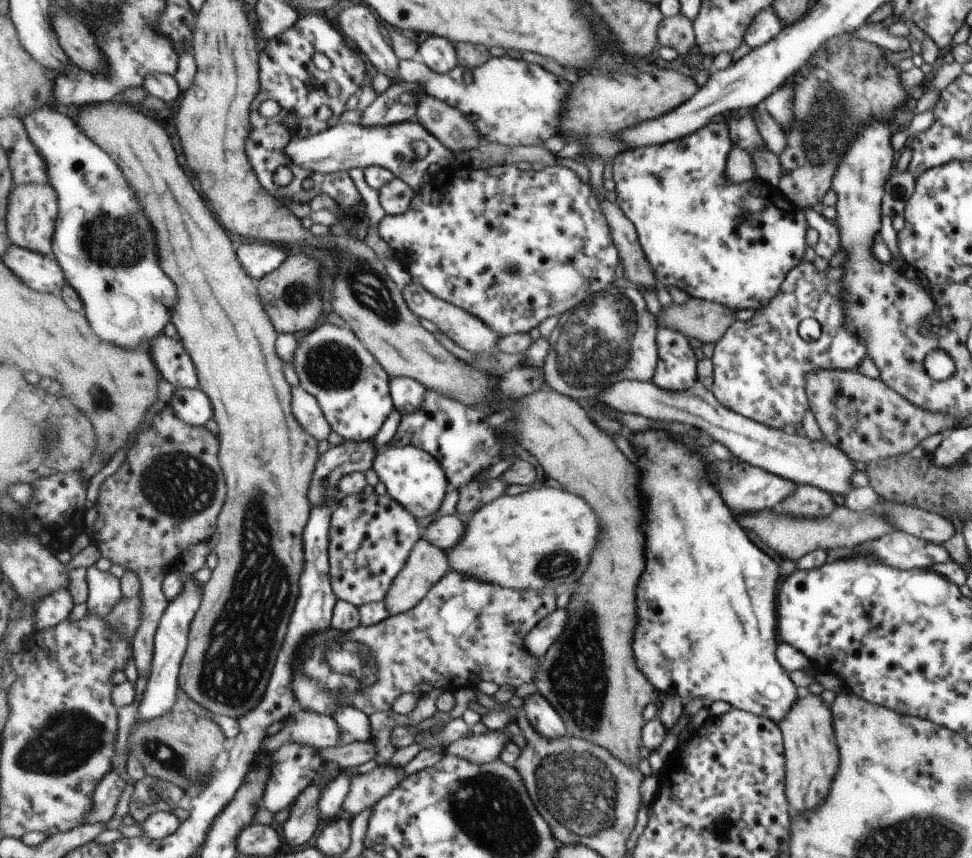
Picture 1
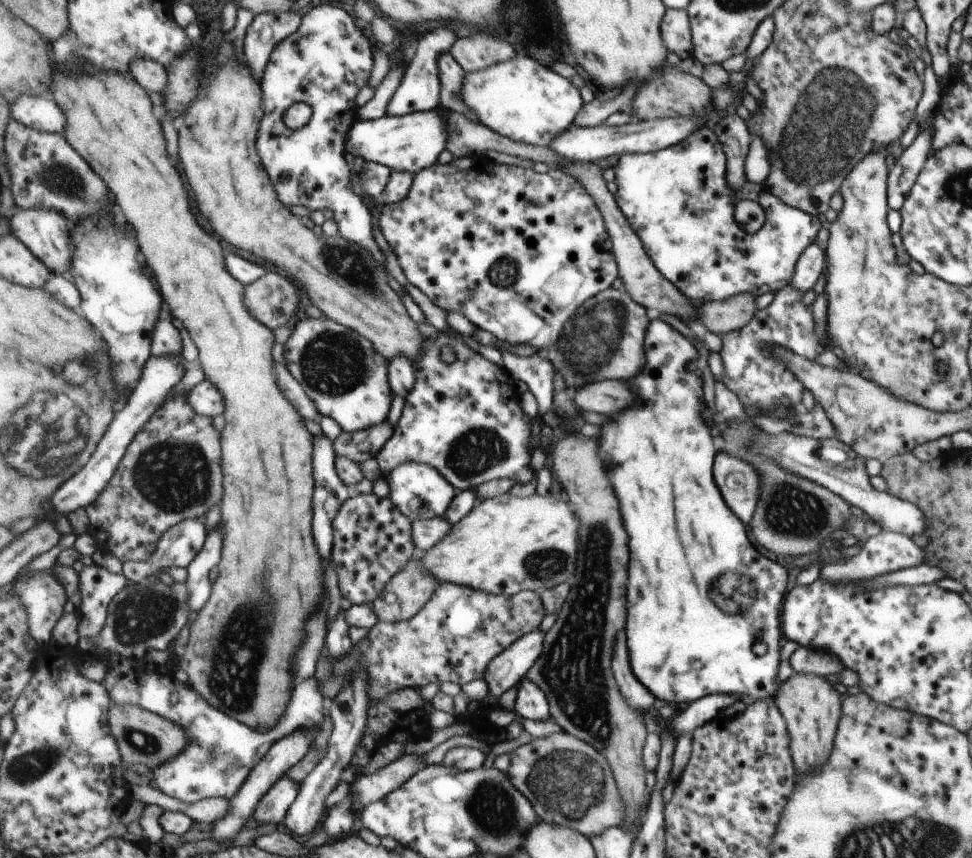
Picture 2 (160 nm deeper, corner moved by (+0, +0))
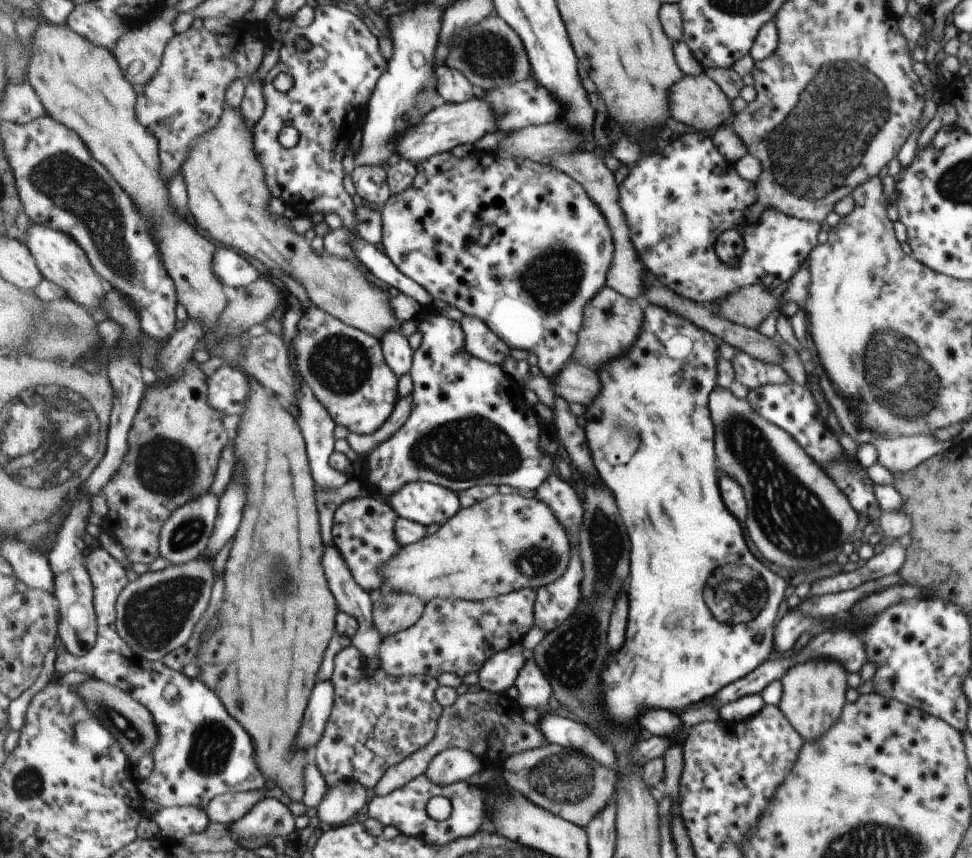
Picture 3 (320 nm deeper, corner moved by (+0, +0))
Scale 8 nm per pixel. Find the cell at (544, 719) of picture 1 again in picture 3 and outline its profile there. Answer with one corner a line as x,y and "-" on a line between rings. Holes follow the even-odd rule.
531,655
516,680
519,706
521,708
531,706
539,712
547,711
549,700
554,696
554,688
548,680
543,669
538,667
538,662

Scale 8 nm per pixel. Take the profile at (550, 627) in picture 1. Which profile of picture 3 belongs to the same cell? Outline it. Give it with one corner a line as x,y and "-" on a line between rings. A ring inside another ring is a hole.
521,645
496,653
485,661
484,668
479,672
481,688
505,694
511,686
516,686
517,677
520,676
531,655
532,653
523,650

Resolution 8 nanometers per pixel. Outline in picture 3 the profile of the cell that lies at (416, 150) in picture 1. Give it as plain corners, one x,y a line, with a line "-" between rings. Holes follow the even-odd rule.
476,95
475,98
468,100
464,103
443,103
440,107
433,109
429,114
425,115
424,120
406,131
403,135
398,135
398,140
396,145
398,146
398,154
401,158
410,160
415,164
419,164
425,159
435,157
438,154
443,154
444,152
451,152
455,146
459,144
472,144
481,140
485,134
492,132
499,135
500,122
498,121
498,114
494,109
494,106
486,101
483,96

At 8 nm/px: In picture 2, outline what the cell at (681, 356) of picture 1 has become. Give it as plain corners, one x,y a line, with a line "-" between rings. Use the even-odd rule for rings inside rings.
652,319
645,366
629,381
631,390
637,394
637,404
627,412
615,414
615,422
603,426
603,458
609,466
613,486
617,486
617,498
621,498
625,528
629,530
633,546
627,622
631,668
654,698
667,704
691,704
713,693
749,697
752,702
773,699
779,692
779,686
775,684
782,633
779,632
779,608
784,602
787,572
777,560
769,562
749,544
743,524
723,504
719,490
713,484
711,462
715,450
709,436
710,428
700,415
705,403
701,374
693,366
698,357
697,350
690,339
664,319
-
641,398
653,400
655,404
645,404
641,410

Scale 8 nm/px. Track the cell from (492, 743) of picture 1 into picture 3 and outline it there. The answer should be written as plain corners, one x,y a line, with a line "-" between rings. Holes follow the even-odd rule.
448,748
432,760
426,774
439,787
447,787
469,780
473,774
485,768
486,762
475,752

